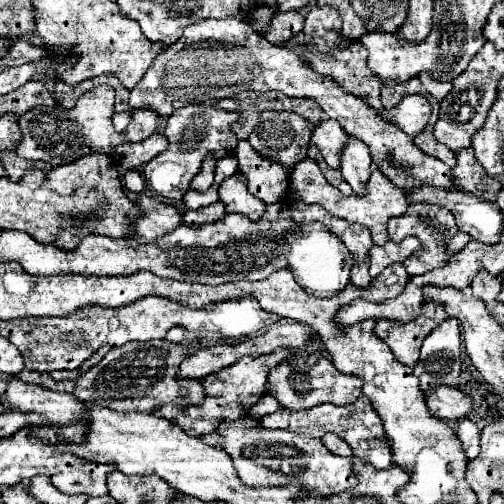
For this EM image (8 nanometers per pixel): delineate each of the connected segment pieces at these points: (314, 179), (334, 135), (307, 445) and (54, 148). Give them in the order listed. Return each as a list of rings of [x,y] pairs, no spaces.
[[[305,157],[301,163],[297,163],[293,169],[293,173],[289,173],[289,187],[287,187],[287,201],[299,201],[305,205],[321,205],[325,207],[331,215],[347,219],[347,221],[355,221],[363,227],[367,227],[371,231],[371,239],[375,245],[385,245],[389,241],[387,237],[387,219],[389,217],[397,217],[403,215],[407,211],[407,199],[405,193],[399,193],[399,187],[395,187],[379,169],[375,169],[367,181],[365,193],[363,195],[341,195],[331,183],[325,181],[319,163],[311,157]]]
[[[335,119],[319,121],[311,135],[311,143],[321,151],[325,163],[333,169],[339,167],[337,151],[341,151],[341,139],[345,139],[345,131]]]
[[[245,417],[237,423],[223,423],[217,429],[225,441],[221,449],[225,449],[235,465],[235,471],[243,485],[249,487],[285,487],[299,485],[305,491],[319,493],[321,497],[329,497],[347,489],[357,487],[357,473],[353,471],[353,459],[333,455],[327,451],[321,439],[309,435],[297,435],[289,431],[273,431],[259,425],[259,421]]]
[[[99,85],[93,91],[87,91],[79,97],[73,109],[65,109],[61,105],[49,105],[49,107],[37,107],[33,111],[27,111],[19,117],[19,129],[21,129],[21,141],[13,149],[19,157],[25,159],[41,159],[49,165],[65,165],[81,155],[89,155],[93,151],[101,151],[111,155],[113,147],[117,143],[129,143],[129,141],[141,141],[147,139],[153,131],[157,131],[157,113],[149,109],[133,111],[131,123],[125,131],[115,131],[111,123],[113,115],[113,97],[115,91],[109,85]]]

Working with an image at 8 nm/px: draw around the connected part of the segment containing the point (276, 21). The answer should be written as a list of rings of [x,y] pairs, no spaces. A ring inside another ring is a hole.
[[[287,11],[287,13],[273,15],[269,21],[269,27],[263,35],[271,43],[287,43],[301,29],[303,29],[303,15],[299,11]]]

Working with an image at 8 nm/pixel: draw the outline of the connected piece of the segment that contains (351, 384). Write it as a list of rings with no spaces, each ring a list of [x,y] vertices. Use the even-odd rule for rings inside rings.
[[[295,353],[287,357],[283,363],[269,371],[267,393],[273,395],[285,409],[307,409],[319,403],[335,403],[347,405],[353,403],[361,395],[361,379],[357,375],[345,375],[333,367],[333,363],[321,353]]]

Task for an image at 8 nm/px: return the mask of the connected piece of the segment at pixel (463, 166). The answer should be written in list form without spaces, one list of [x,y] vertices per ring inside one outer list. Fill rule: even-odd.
[[[471,147],[457,153],[457,165],[451,169],[451,175],[455,185],[459,185],[463,191],[479,195],[483,201],[495,201],[497,193],[503,189],[497,179],[485,173]]]

